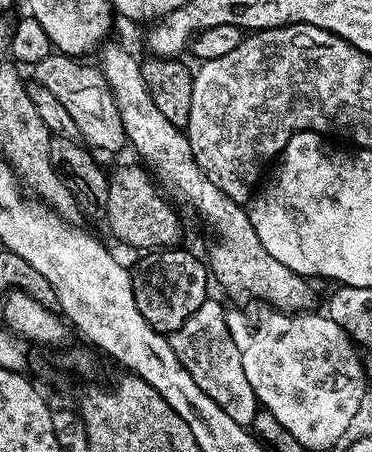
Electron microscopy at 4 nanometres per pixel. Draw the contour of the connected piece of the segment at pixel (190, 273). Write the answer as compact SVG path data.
M171 247L168 249L159 249L157 251L147 252L138 261L138 266L133 266L130 278L132 279L132 295L136 295L136 307L140 307L140 315L148 319L148 323L158 333L171 334L175 333L200 307L200 303L208 300L206 288L212 285L212 277L208 272L208 265L205 260L202 261L194 253L189 253L183 247Z

